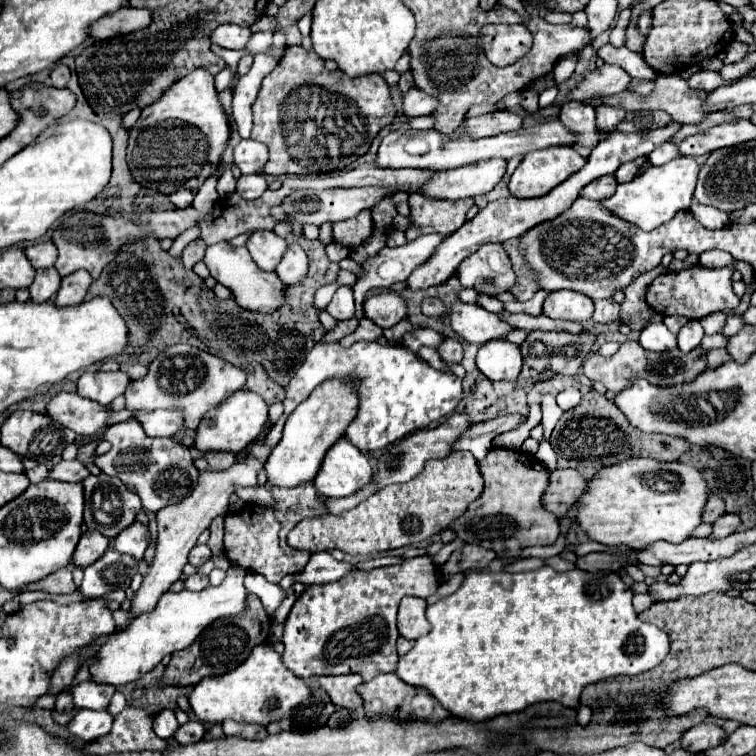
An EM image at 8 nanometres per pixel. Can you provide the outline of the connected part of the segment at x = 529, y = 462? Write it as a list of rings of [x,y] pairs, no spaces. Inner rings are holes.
[[[493,447],[483,461],[477,461],[485,479],[485,489],[467,511],[451,523],[457,539],[475,543],[495,551],[499,557],[513,557],[531,545],[553,545],[557,541],[559,525],[553,513],[543,509],[541,497],[549,483],[549,471],[539,461],[523,451]]]

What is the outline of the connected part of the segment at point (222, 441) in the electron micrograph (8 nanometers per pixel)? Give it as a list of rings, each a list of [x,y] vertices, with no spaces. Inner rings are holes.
[[[241,389],[235,395],[231,395],[229,399],[225,399],[221,405],[217,405],[215,409],[207,411],[205,417],[201,419],[199,427],[197,427],[197,435],[195,435],[195,447],[201,453],[209,453],[209,451],[231,451],[231,453],[241,453],[245,451],[265,429],[267,423],[267,403],[263,401],[261,395],[249,391],[249,389]]]

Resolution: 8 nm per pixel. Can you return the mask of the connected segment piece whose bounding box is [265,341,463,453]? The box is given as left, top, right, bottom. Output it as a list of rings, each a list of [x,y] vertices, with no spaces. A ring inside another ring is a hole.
[[[319,341],[309,351],[305,363],[287,385],[287,397],[283,401],[285,411],[281,419],[267,431],[265,445],[275,447],[279,443],[289,413],[293,413],[295,407],[303,403],[319,383],[329,377],[345,375],[351,375],[355,379],[359,391],[359,413],[355,421],[347,427],[345,437],[363,453],[383,449],[407,437],[409,433],[451,415],[463,399],[463,387],[459,377],[455,377],[451,371],[433,369],[405,347],[383,347],[375,341],[355,341],[349,349],[345,349],[339,343]]]

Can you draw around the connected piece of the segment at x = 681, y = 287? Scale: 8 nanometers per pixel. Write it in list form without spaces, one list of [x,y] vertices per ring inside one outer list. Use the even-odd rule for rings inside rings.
[[[693,265],[681,271],[669,271],[659,275],[647,289],[647,303],[659,315],[681,315],[687,319],[703,319],[715,311],[731,311],[739,305],[739,297],[733,293],[731,275],[735,267],[713,267]]]

